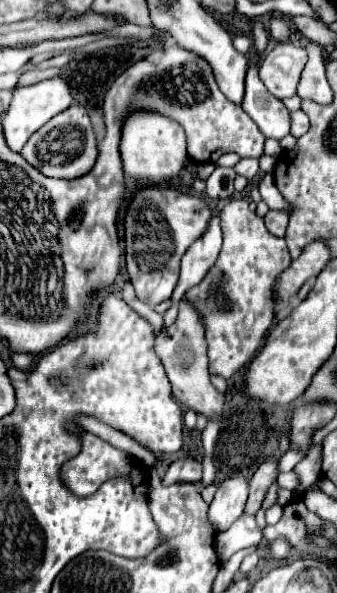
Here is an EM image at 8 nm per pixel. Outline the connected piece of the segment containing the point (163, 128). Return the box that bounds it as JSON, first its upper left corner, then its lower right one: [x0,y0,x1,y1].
[119,112,185,184]

